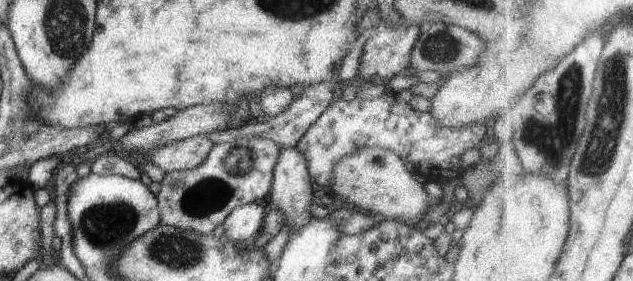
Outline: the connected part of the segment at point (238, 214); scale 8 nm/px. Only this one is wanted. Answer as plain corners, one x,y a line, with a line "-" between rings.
258,202
231,210
222,221
224,235
235,243
247,243
261,232
266,210

